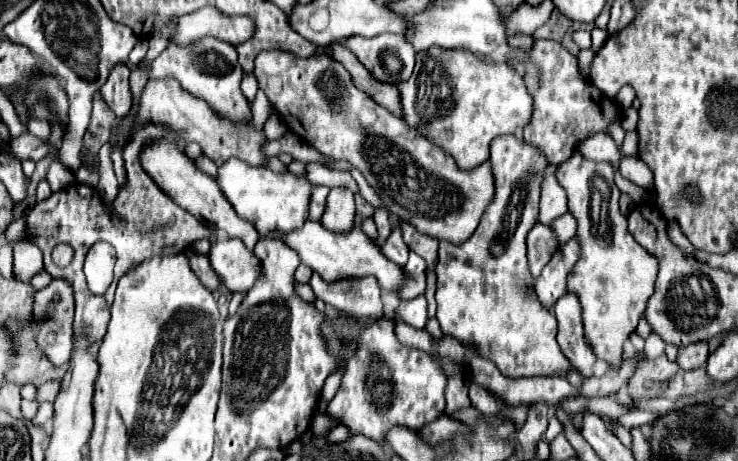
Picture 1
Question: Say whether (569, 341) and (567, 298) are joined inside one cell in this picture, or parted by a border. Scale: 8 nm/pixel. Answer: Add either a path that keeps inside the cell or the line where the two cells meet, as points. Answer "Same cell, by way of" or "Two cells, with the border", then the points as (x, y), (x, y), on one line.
Same cell, by way of (565, 320)

